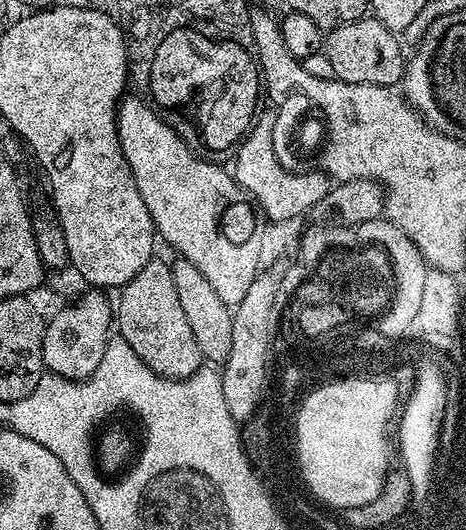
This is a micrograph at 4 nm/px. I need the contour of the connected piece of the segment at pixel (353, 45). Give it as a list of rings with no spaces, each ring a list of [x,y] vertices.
[[[373,19],[353,21],[329,30],[324,37],[324,58],[330,64],[329,72],[339,81],[357,85],[397,86],[406,71],[407,58],[404,53],[402,57],[403,42],[394,37],[397,37],[395,30]]]

